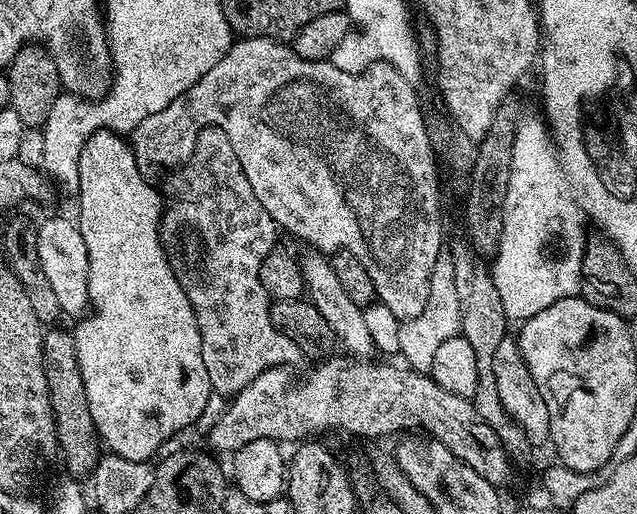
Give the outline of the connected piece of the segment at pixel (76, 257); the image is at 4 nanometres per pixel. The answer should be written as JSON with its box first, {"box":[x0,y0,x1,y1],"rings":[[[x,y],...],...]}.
{"box":[34,218,90,320],"rings":[[[48,218],[37,230],[34,230],[34,241],[40,267],[50,284],[50,289],[54,292],[54,297],[58,299],[61,315],[69,314],[72,320],[87,315],[90,310],[88,253],[86,252],[86,240],[82,240],[79,225],[73,219],[71,222],[68,218]]]}

